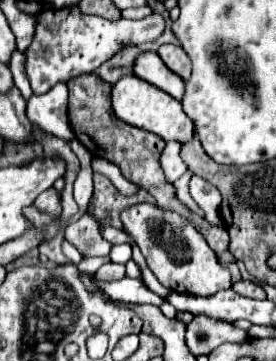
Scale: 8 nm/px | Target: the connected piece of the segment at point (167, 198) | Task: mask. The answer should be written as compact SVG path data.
M83 74L83 76L69 80L69 122L71 122L71 128L77 136L77 140L95 158L105 158L105 160L113 162L129 182L133 182L139 188L145 188L149 194L153 194L161 208L175 210L175 212L183 214L185 218L189 218L195 224L195 228L205 236L207 244L215 252L227 250L227 244L229 244L227 230L223 226L213 226L205 218L191 212L175 196L175 186L171 182L165 182L165 174L163 174L161 164L159 164L159 156L161 156L161 150L165 148L165 140L153 132L139 130L139 128L133 128L125 122L119 122L113 116L109 94L111 94L111 84L103 82L101 78L93 76L93 74Z

